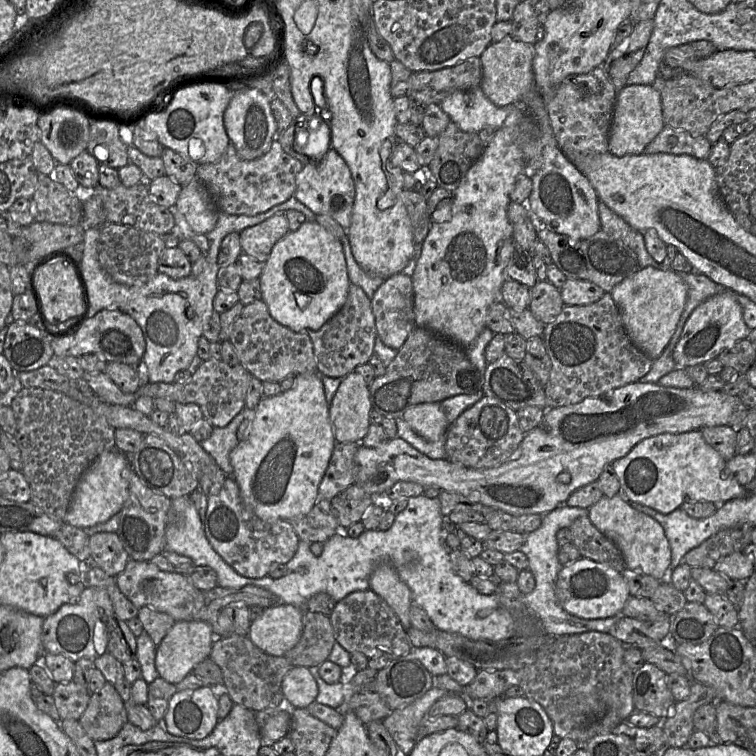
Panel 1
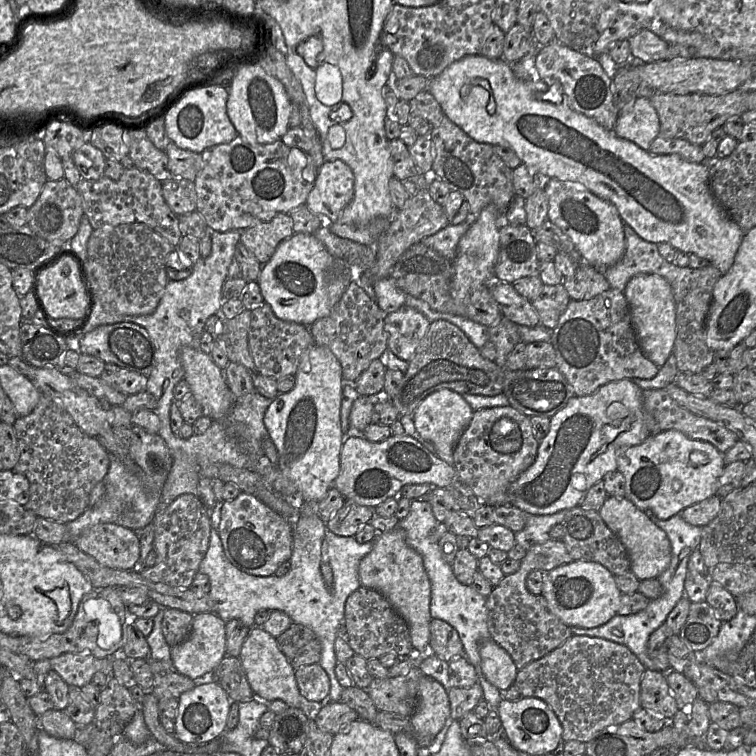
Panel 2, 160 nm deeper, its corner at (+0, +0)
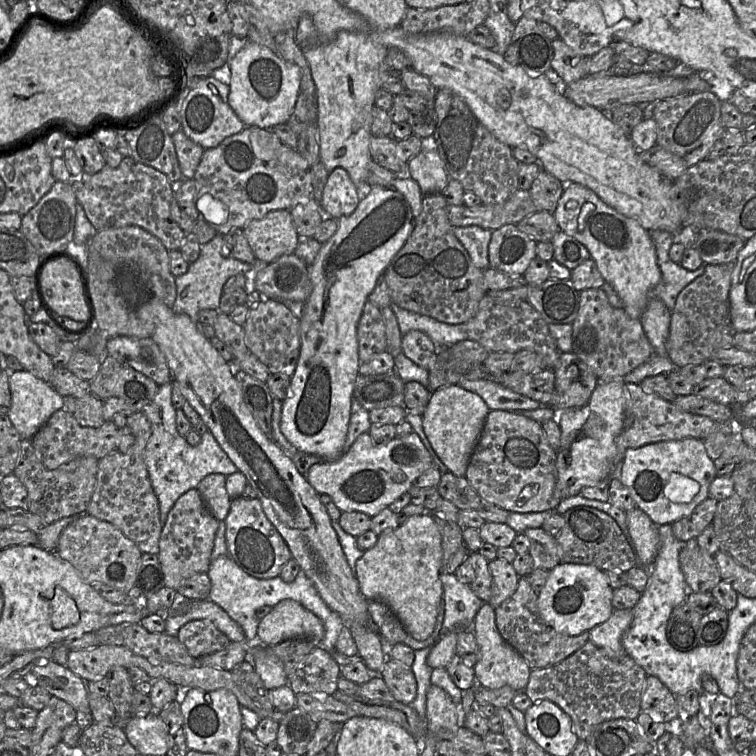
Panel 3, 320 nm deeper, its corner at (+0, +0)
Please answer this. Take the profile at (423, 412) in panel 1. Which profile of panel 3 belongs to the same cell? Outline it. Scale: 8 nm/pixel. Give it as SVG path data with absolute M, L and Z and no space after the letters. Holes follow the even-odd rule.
M458 384L439 388L431 393L422 414L423 430L437 456L453 475L465 476L489 412L489 407L479 395Z

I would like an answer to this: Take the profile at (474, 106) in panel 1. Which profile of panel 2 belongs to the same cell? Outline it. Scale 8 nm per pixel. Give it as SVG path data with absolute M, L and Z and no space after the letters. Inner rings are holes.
M481 54L468 55L457 61L454 61L446 67L444 71L433 78L429 78L429 91L437 102L441 105L444 115L460 127L467 135L474 140L490 145L503 145L512 148L522 163L533 169L535 173L545 179L558 179L562 181L571 181L584 186L587 190L606 200L616 207L624 224L629 225L642 239L651 243L668 243L677 251L688 254L695 254L710 262L710 265L716 267L723 274L726 274L732 267L739 247L744 238L744 231L728 215L713 195L709 184L709 172L704 163L689 162L676 154L652 154L643 150L635 143L618 137L613 131L608 131L597 121L581 113L575 112L566 105L553 104L542 99L543 93L549 91L549 86L533 73L527 80L519 79L512 70L512 67L502 58L488 59Z

